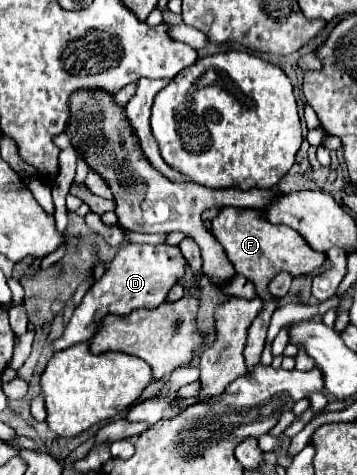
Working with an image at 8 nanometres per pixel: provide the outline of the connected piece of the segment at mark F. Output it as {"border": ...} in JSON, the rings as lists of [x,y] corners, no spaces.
{"border":[[[224,207],[220,211],[220,215],[212,219],[212,233],[218,239],[218,243],[224,247],[224,251],[226,251],[228,259],[232,261],[236,273],[240,273],[248,281],[252,281],[254,287],[256,287],[256,295],[264,301],[262,311],[256,315],[256,319],[252,321],[252,325],[248,329],[248,339],[246,339],[246,349],[244,349],[246,365],[248,365],[248,369],[252,369],[260,361],[260,353],[264,349],[270,317],[278,307],[277,298],[268,293],[268,283],[272,281],[272,277],[276,277],[282,271],[290,273],[294,279],[310,275],[318,267],[324,265],[326,255],[316,253],[304,241],[304,237],[300,237],[300,233],[296,233],[288,225],[272,225],[272,223],[268,223],[258,209]]]}

